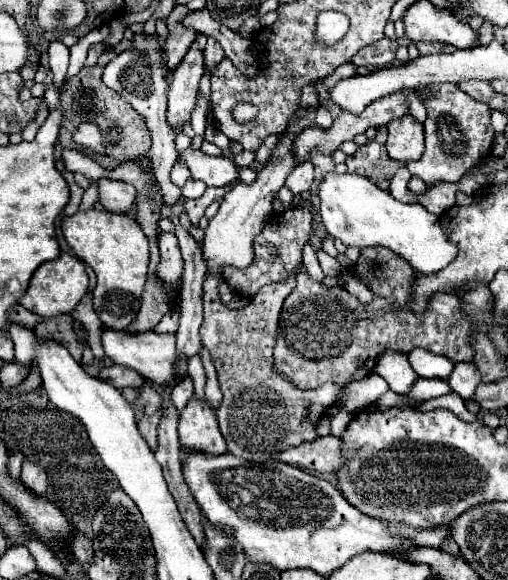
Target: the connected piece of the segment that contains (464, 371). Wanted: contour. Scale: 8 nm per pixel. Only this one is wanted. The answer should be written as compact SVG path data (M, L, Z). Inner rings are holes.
M459 362L459 364L455 364L453 372L449 374L449 378L445 382L463 400L469 400L469 398L473 398L475 388L481 382L481 374L475 366L471 366L471 362Z

